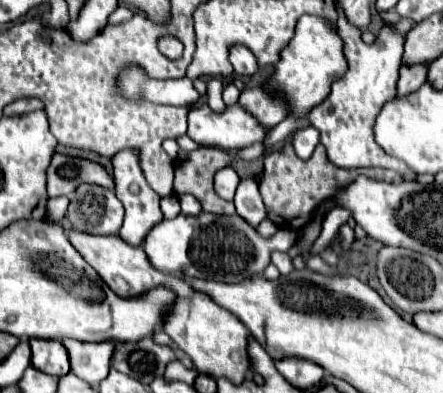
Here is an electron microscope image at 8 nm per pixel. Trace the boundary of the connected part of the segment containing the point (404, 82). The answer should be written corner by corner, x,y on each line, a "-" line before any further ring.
401,66
401,74
397,82
397,96
403,98
405,94
419,90
421,84
425,84
425,78
427,78
427,66

